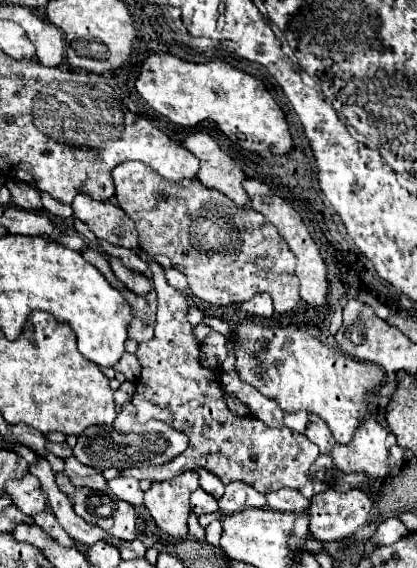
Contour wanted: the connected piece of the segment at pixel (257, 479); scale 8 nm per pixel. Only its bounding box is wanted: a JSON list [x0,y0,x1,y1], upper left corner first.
[122,250,320,494]

